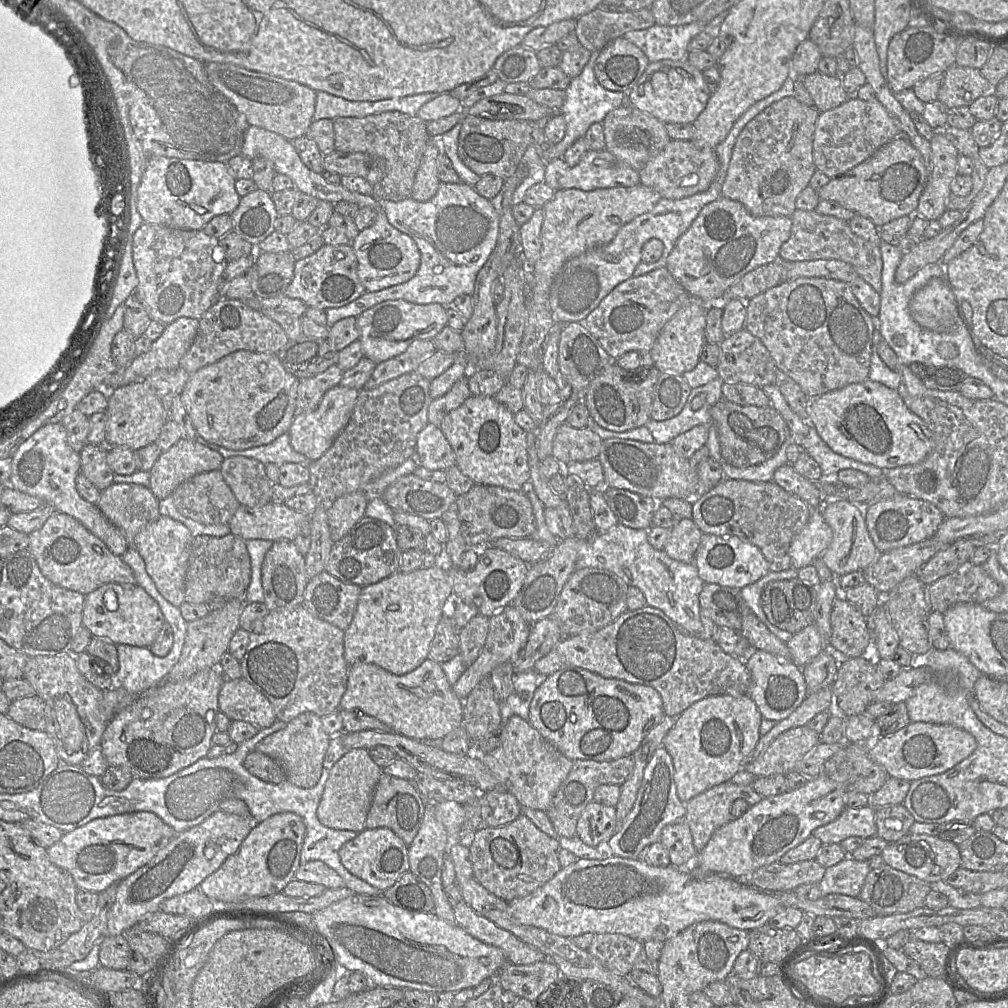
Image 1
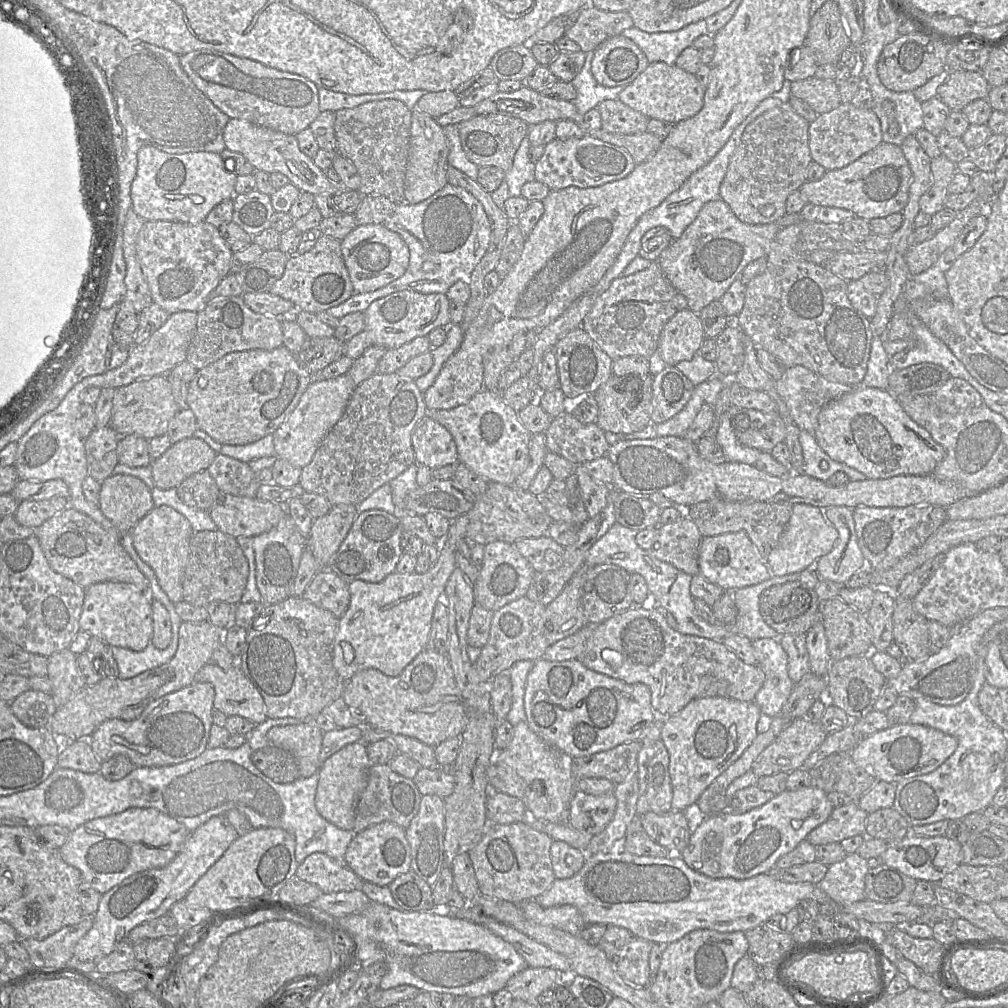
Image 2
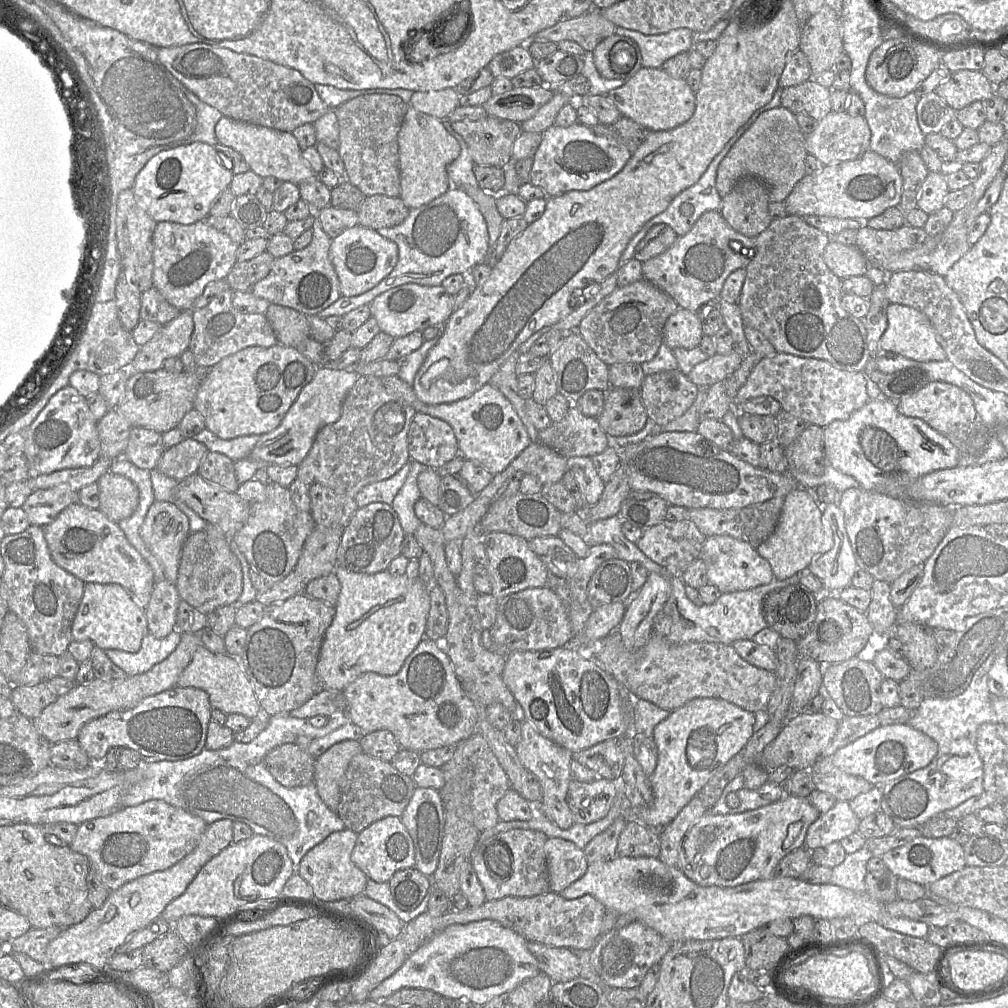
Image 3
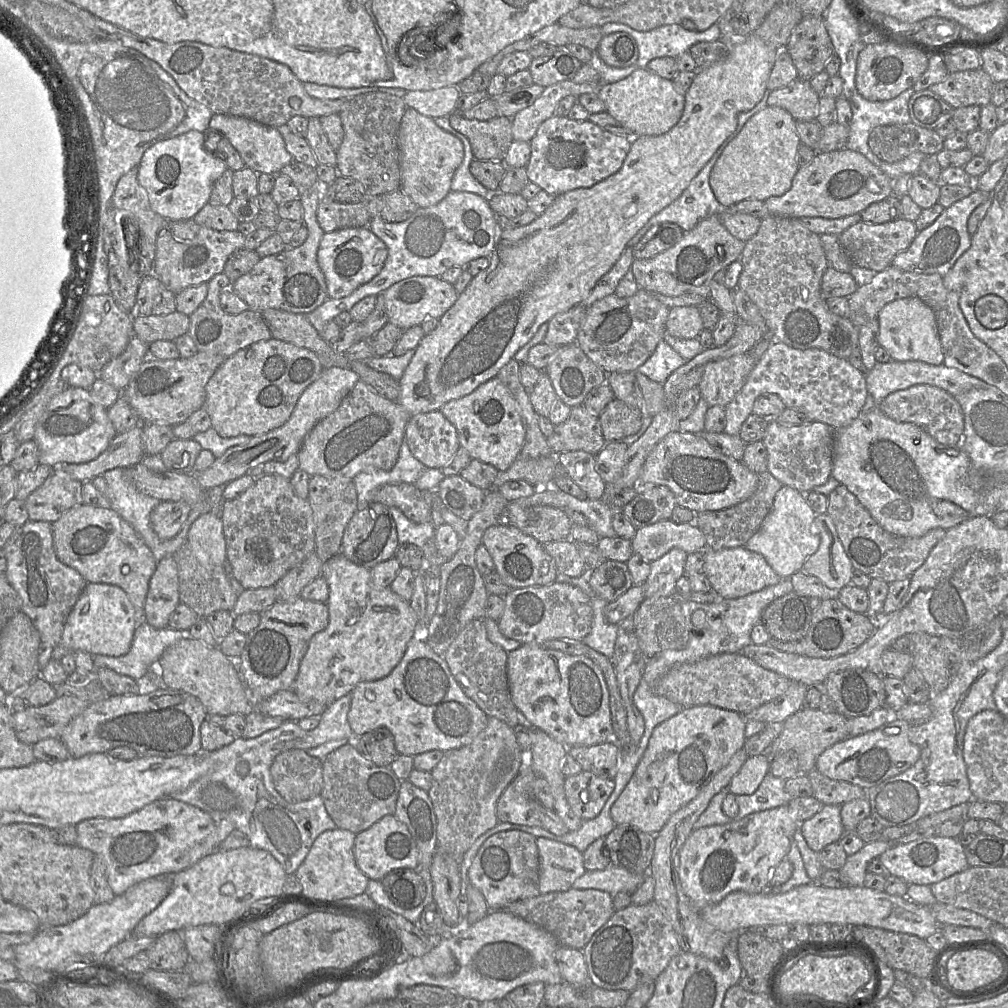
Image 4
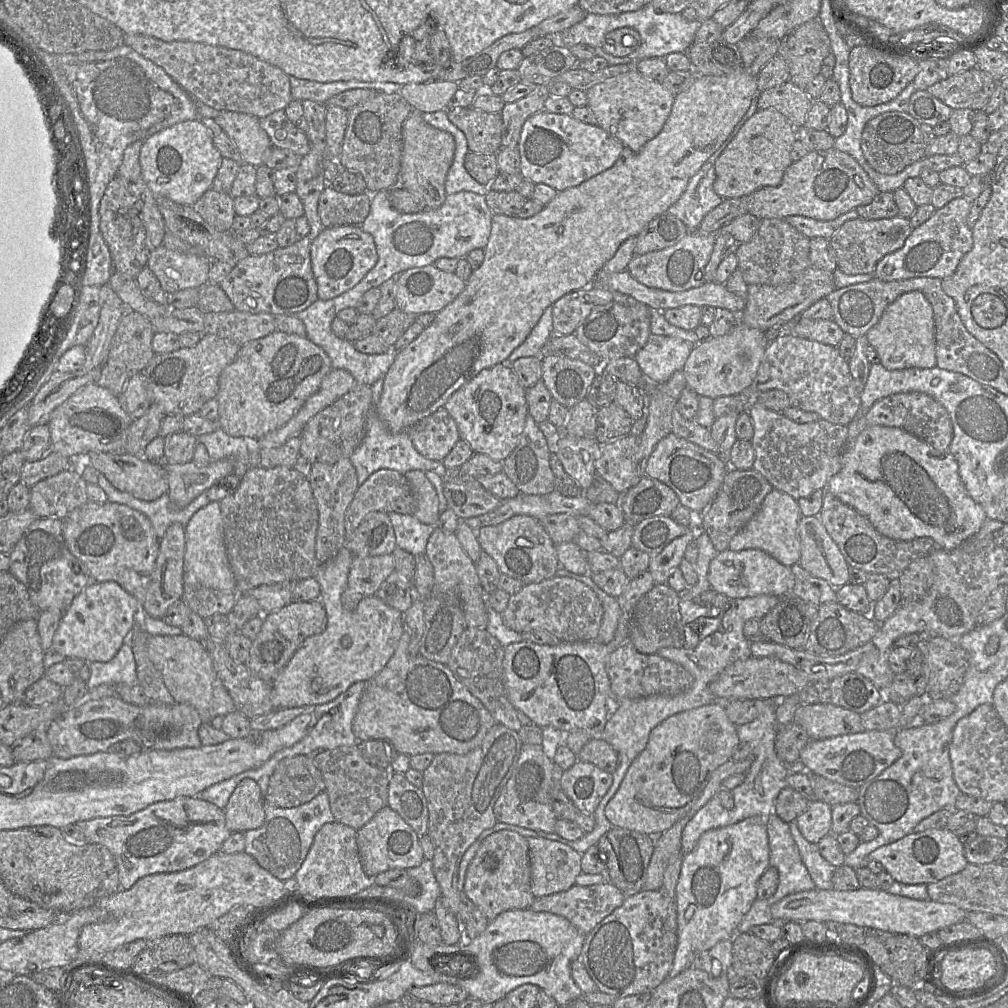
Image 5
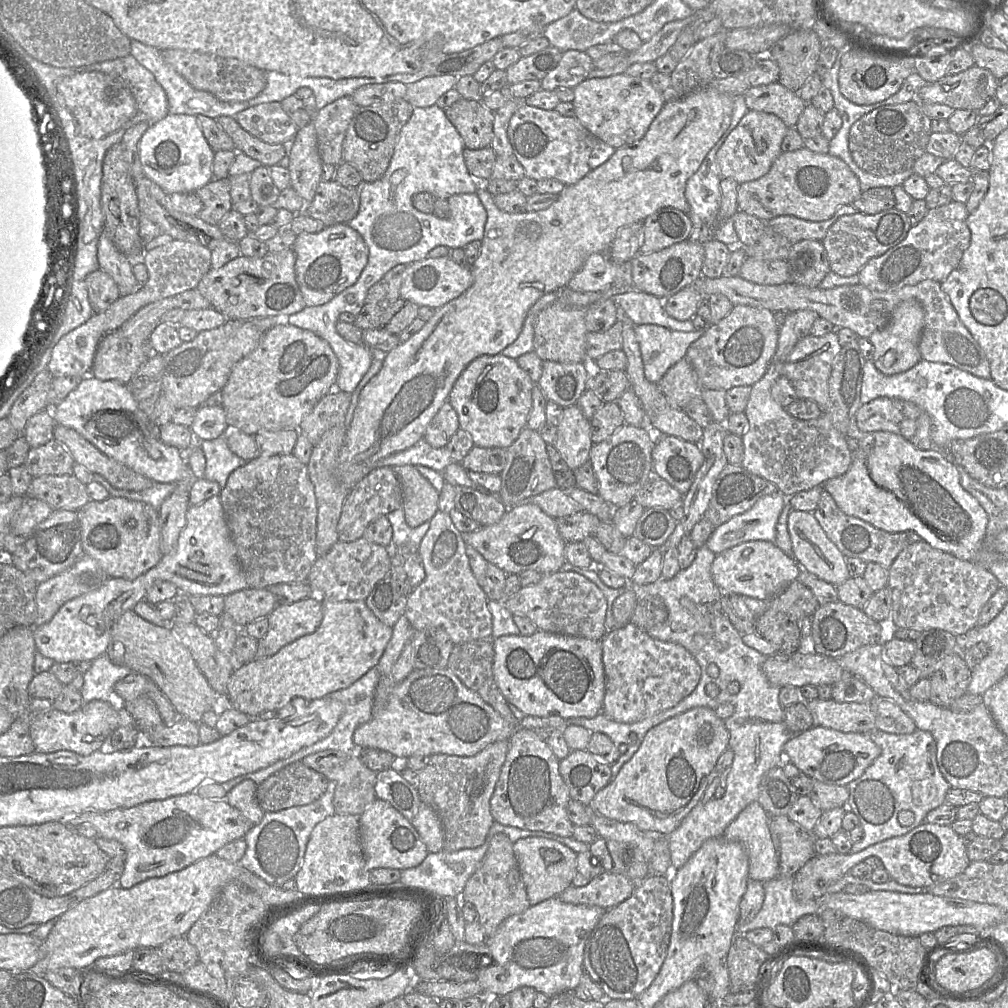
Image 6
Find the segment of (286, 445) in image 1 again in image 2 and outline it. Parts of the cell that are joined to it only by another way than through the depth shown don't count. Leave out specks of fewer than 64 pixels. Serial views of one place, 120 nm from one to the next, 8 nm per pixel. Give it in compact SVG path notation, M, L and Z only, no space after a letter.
M197 429L193 437L203 440L216 454L225 455L245 463L264 457L276 457L273 435L267 435L254 443L239 446L220 444L201 429Z

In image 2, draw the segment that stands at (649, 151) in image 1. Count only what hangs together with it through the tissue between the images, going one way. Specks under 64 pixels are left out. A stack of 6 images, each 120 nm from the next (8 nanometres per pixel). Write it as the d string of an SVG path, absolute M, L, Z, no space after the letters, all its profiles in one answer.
M618 99L605 100L597 109L601 115L601 129L606 132L628 135L647 130L650 119Z

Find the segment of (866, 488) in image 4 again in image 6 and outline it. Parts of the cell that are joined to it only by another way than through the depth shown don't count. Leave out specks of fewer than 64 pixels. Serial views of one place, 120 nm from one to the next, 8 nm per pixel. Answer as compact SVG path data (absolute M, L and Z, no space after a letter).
M888 431L867 433L858 441L846 473L826 481L822 487L846 515L889 533L913 531L933 548L961 560L972 561L986 542L988 515L976 498L962 488L959 468L942 450L921 450L901 435Z

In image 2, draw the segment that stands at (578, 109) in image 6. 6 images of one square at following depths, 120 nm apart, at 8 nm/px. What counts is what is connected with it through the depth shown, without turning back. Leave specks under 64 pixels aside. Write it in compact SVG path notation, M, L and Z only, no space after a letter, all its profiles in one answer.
M657 62L649 64L633 82L625 86L618 100L649 119L676 125L695 116L702 109L705 90L694 74L675 65Z

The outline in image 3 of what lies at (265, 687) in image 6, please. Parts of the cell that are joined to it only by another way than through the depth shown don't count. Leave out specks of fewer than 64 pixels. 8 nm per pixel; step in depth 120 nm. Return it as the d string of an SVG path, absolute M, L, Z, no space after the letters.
M336 566L334 573L341 584L341 590L335 605L335 616L325 632L316 667L322 688L344 691L350 683L366 672L383 676L397 674L407 657L425 638L431 585L427 585L419 578L411 579L405 574L394 576L387 570L365 574Z

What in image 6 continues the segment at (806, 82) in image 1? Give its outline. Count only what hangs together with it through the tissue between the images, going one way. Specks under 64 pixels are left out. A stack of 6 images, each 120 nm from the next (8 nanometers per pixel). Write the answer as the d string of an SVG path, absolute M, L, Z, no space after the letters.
M778 82L749 87L744 93L749 110L776 115L787 128L795 128L807 103L797 92L792 92Z

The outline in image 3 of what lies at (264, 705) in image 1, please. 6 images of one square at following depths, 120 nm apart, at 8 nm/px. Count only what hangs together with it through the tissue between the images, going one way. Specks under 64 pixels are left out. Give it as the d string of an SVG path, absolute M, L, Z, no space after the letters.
M204 645L199 646L190 662L179 678L178 686L195 687L207 692L212 708L225 714L241 714L251 719L262 713L253 686L238 658L227 653L216 654Z

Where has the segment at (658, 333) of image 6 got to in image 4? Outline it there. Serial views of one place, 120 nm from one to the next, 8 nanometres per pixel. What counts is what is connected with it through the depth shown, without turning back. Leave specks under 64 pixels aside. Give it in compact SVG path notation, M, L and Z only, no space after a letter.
M664 340L660 341L654 353L638 367L637 371L650 380L663 384L669 376L686 361Z

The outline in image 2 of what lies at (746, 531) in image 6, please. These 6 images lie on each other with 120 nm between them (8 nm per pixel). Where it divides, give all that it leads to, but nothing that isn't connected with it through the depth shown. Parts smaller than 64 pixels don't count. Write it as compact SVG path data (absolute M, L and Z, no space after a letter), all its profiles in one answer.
M794 504L791 518L766 563L772 576L783 576L812 569L816 561L829 553L838 540L837 529L825 518L824 509L809 504Z

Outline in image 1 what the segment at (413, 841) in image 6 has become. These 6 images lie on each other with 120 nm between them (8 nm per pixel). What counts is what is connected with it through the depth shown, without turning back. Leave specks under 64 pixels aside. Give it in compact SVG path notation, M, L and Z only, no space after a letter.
M366 828L342 845L339 857L343 866L351 874L384 891L391 887L403 873L410 870L408 847L390 828Z

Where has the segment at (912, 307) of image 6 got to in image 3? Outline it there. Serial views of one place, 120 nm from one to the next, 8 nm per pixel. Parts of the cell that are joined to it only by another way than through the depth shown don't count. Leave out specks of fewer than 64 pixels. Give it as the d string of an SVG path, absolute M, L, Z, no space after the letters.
M890 303L887 319L887 328L879 340L880 349L922 362L946 359L946 352L937 341L936 332L924 313L907 305Z

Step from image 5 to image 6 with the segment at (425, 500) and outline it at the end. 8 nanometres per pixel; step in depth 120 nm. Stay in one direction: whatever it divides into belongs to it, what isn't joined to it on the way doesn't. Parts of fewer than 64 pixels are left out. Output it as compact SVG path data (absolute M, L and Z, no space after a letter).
M413 465L391 467L403 491L402 509L411 528L430 521L438 510L439 493Z

